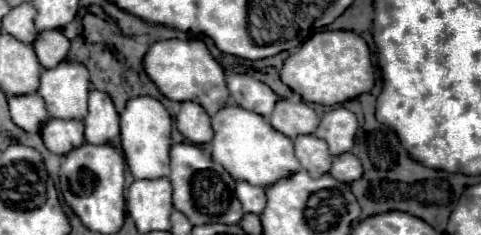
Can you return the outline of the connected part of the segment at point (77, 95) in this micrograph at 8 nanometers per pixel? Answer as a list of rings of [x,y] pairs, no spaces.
[[[60,62],[56,68],[48,68],[40,76],[40,88],[38,94],[46,102],[46,110],[52,118],[74,118],[82,120],[86,116],[86,102],[88,102],[88,92],[90,92],[90,76],[84,64],[76,62]]]

